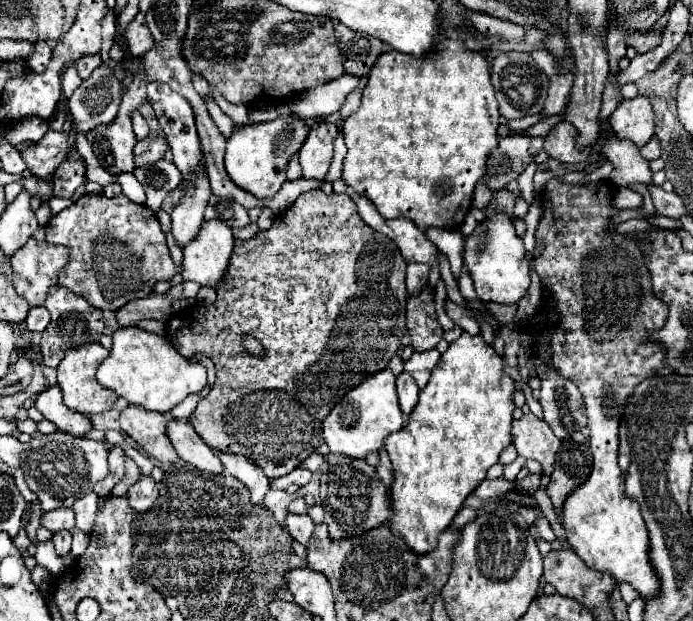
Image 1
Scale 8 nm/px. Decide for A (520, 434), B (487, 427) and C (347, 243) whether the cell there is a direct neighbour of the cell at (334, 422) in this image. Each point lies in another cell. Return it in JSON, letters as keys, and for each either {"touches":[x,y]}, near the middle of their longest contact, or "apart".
{"A":"apart","B":{"touches":[395,431]},"C":{"touches":[342,397]}}

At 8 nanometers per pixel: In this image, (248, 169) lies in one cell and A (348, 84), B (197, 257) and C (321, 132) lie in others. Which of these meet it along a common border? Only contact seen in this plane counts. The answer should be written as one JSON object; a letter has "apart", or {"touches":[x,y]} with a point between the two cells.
{"A":{"touches":[297,115]},"B":"apart","C":{"touches":[303,142]}}

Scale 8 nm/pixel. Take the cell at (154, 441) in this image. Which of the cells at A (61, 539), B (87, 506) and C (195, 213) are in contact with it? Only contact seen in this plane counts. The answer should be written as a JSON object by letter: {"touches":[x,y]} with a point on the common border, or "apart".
{"A":"apart","B":"apart","C":"apart"}

